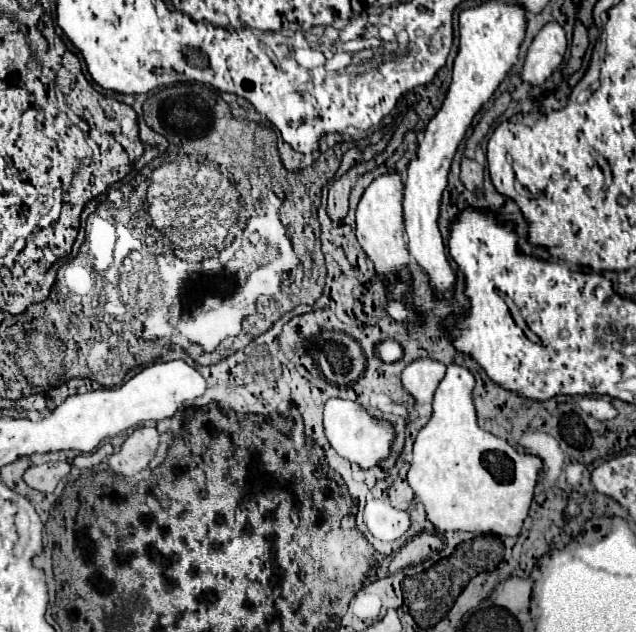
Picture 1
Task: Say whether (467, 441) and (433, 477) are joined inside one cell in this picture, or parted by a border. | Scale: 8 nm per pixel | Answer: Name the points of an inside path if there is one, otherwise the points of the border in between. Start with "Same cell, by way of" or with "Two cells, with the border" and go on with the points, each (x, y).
Same cell, by way of (450, 460)

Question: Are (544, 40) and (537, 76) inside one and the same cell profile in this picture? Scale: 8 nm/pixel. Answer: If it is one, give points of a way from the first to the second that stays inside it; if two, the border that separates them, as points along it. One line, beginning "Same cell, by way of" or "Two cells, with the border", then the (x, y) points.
Same cell, by way of (544, 57)

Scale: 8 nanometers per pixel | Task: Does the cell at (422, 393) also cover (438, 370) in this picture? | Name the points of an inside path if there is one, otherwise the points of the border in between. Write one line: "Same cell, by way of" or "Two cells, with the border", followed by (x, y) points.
Same cell, by way of (427, 382)

